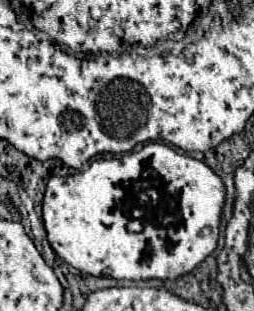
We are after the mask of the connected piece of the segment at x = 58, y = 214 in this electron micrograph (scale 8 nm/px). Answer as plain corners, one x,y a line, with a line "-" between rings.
147,143
147,145
143,145
143,149
133,151
133,153
125,153
121,157
95,159
85,171
77,171
67,177
53,175
47,183
45,197
43,197
43,225
47,229
47,239
53,247
53,251
65,263
73,265
81,273
101,275
101,277
111,277
111,279
133,279
133,281
139,281
139,279
177,279
185,273
191,273
205,257
209,257
217,249
223,205
225,205
225,185
223,185
221,177
209,165
205,165
203,161
197,161
193,157
181,155
163,143

